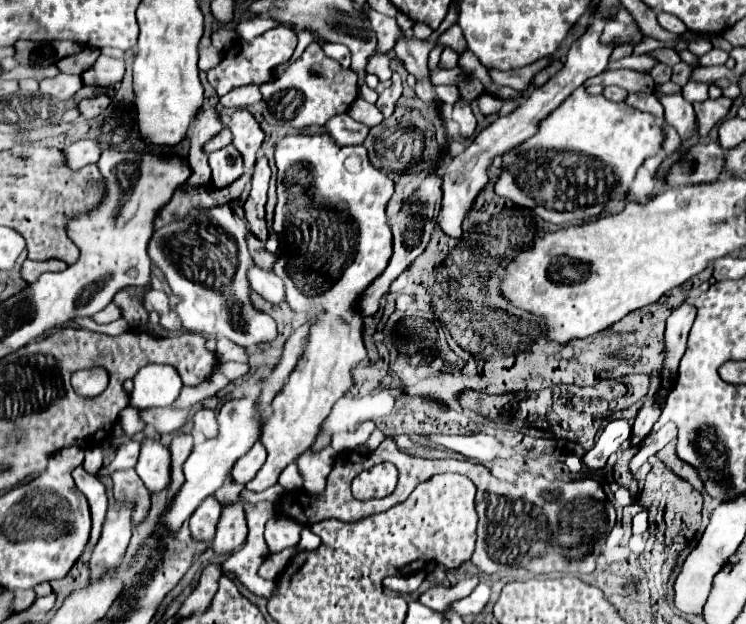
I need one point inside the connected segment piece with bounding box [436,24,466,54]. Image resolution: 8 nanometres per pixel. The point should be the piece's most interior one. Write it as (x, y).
(452, 37)

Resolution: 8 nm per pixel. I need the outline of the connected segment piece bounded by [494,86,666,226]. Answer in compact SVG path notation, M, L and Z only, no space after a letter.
M580 86L566 102L562 102L562 106L558 106L558 110L542 120L536 136L528 138L502 156L502 176L494 190L514 204L534 210L542 220L552 224L562 226L574 220L586 220L590 216L598 216L610 200L620 200L628 194L628 186L634 180L638 168L646 158L658 154L664 140L664 128L656 124L652 114L622 102L610 102L602 96L590 96L586 94L586 86Z

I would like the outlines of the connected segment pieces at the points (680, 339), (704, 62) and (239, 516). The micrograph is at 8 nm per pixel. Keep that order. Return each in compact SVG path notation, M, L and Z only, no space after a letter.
M682 304L678 306L670 318L666 320L666 332L664 332L664 374L676 374L678 362L686 350L688 332L692 328L696 316L696 308Z
M714 48L714 50L710 50L708 54L700 56L700 66L722 66L722 64L726 64L728 58L730 58L728 52Z
M234 502L224 508L222 518L218 522L218 530L214 536L214 552L218 556L226 556L244 546L248 536L246 516L240 502Z

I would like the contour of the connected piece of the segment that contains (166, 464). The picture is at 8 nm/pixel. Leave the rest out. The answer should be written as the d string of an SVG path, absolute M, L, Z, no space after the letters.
M154 438L144 440L136 472L150 492L158 494L166 490L170 486L170 450Z

